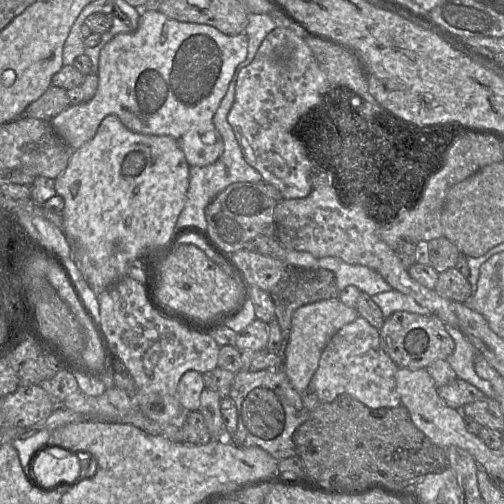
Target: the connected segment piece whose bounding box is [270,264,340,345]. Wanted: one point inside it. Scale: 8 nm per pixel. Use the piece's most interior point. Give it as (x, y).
(298, 286)

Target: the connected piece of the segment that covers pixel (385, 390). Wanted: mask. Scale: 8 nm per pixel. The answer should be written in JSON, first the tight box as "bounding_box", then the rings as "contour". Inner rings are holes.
{"bounding_box":[309,316,401,408],"contour":[[[358,316],[330,338],[309,387],[315,391],[320,403],[332,402],[339,395],[347,394],[370,408],[396,407],[401,404],[396,389],[398,369],[380,346],[379,330]]]}

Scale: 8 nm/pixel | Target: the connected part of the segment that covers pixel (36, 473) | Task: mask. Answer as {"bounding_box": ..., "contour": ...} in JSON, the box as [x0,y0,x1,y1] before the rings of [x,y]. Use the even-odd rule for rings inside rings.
{"bounding_box":[31,445,76,486],"contour":[[[53,445],[39,450],[31,462],[32,483],[48,486],[55,483],[69,484],[76,477],[76,471],[69,468],[68,457],[57,453]]]}

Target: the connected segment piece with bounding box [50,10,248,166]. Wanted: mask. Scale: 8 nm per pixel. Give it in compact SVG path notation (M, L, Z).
M143 10L139 17L138 27L134 32L117 34L101 49L98 65L98 87L94 97L88 102L70 105L50 120L51 126L54 132L65 141L71 150L77 150L93 139L103 119L113 114L118 116L121 122L133 132L147 135L166 135L174 138L183 151L190 166L208 166L215 163L224 152L222 136L213 123L214 114L227 93L229 83L233 78L237 66L246 59L247 51L248 39L245 33L236 36L228 36L207 24L180 22L168 18L160 11Z

